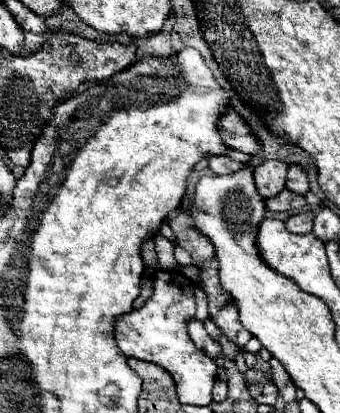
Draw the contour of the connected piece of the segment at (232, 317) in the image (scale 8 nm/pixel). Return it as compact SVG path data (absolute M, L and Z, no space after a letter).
M234 304L220 308L220 312L214 318L216 326L222 330L222 334L226 334L238 348L244 348L244 344L252 338L252 334L248 330L244 330L244 326L238 320L238 308Z

